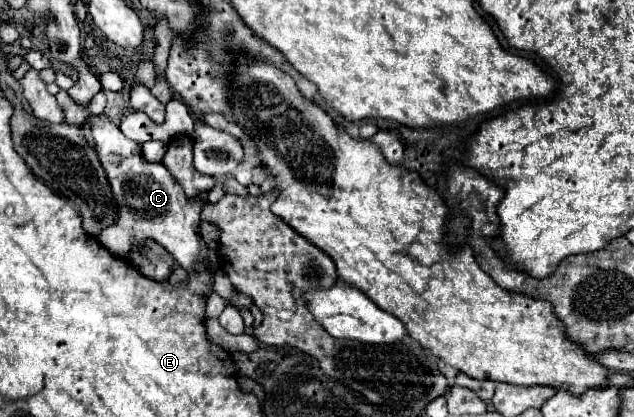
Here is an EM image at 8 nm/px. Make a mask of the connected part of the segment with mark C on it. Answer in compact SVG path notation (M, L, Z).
M91 116L89 118L89 124L91 124L91 132L93 132L93 140L95 140L95 148L97 148L97 154L99 154L99 160L101 164L105 166L105 172L107 172L107 178L109 178L109 184L113 188L113 194L115 194L115 202L119 206L119 220L117 224L109 226L107 230L103 230L99 234L99 242L115 256L121 256L125 258L131 250L131 246L135 244L141 244L145 238L153 238L157 242L161 242L173 256L175 260L189 272L195 270L195 264L199 260L205 262L207 270L215 272L219 268L219 256L217 250L211 250L207 244L201 238L201 220L199 220L199 210L201 210L201 204L203 204L203 198L201 202L197 200L191 200L191 198L185 198L183 196L183 190L177 186L177 182L173 182L173 176L163 168L163 164L147 164L143 162L143 154L141 154L141 148L139 144L131 142L129 138L125 138L125 134L121 132L119 126L115 126L113 122L109 122L105 116Z

